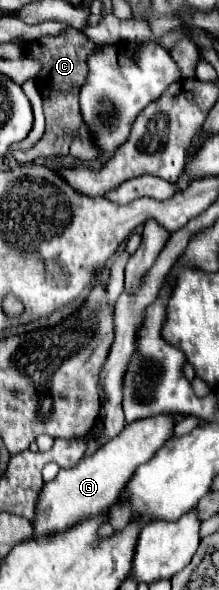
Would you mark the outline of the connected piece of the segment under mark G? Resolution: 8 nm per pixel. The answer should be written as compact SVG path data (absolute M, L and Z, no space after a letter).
M158 414L152 418L136 420L136 424L126 424L120 436L110 440L92 456L84 456L80 464L68 470L60 470L56 480L44 484L40 492L38 516L34 522L34 536L60 532L84 518L90 518L106 510L112 502L120 498L126 490L128 480L134 476L140 464L146 464L156 450L160 450L174 434L176 414Z

